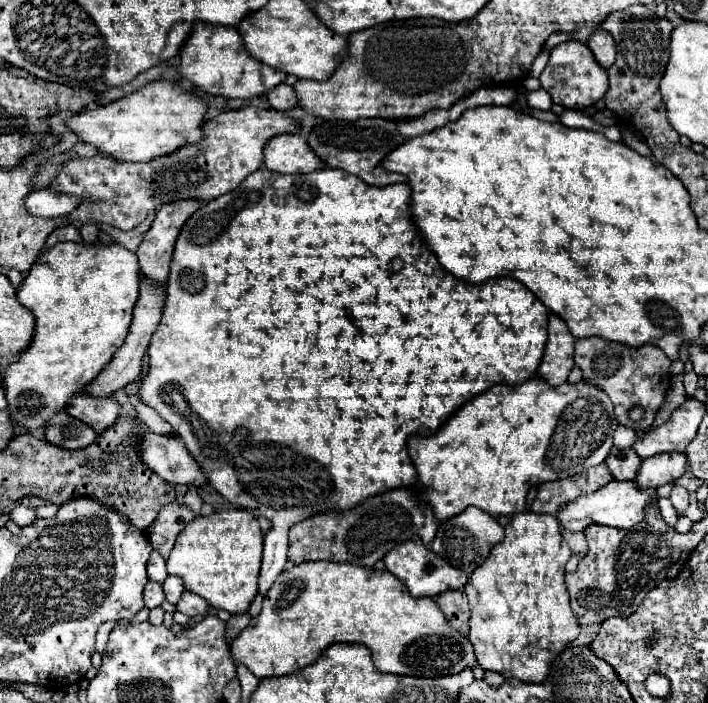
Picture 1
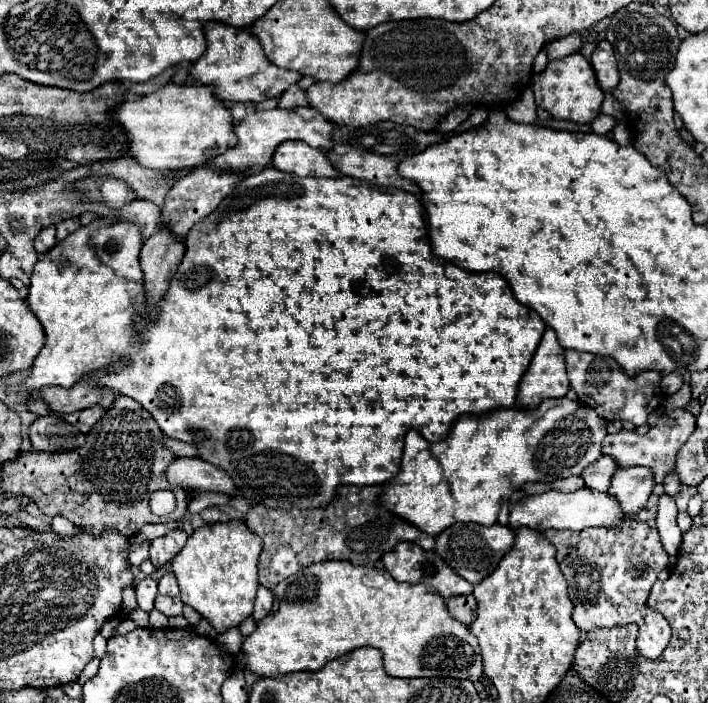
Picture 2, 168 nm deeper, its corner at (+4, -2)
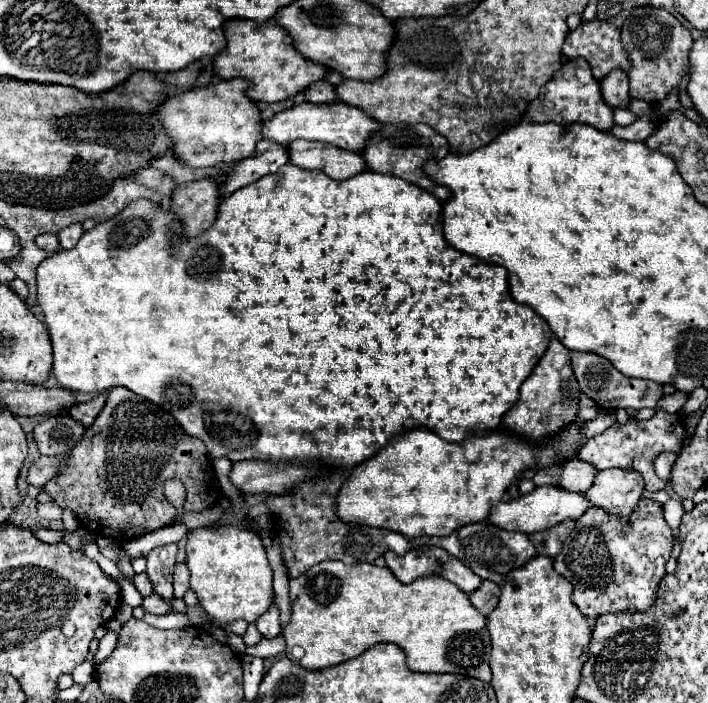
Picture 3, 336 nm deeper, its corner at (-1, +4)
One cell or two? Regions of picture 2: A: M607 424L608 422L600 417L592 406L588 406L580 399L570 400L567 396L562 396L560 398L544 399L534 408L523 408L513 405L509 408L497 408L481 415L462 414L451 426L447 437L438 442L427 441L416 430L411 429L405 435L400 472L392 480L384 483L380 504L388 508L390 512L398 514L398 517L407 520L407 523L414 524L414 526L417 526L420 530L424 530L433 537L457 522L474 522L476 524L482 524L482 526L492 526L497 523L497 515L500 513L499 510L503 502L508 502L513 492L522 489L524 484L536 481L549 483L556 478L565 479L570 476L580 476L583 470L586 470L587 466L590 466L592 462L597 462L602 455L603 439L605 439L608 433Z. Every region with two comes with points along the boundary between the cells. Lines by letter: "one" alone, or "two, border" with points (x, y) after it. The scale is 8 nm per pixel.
A: one

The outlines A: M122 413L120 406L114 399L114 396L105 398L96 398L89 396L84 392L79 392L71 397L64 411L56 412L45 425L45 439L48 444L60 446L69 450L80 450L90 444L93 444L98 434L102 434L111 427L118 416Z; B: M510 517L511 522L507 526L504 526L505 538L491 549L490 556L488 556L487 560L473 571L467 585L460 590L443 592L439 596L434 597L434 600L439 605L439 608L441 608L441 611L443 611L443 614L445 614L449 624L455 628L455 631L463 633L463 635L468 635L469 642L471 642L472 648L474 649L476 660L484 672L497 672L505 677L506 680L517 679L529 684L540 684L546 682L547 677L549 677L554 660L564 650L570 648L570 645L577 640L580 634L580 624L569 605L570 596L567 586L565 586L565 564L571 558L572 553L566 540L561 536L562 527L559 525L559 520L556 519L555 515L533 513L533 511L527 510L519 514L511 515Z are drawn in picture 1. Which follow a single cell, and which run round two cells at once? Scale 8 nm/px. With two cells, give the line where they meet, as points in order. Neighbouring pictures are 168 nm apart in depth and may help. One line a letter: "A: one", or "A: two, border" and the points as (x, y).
A: two, border (63, 411), (86, 423), (97, 434)
B: two, border (462, 589), (466, 595), (471, 612), (468, 621), (468, 634)

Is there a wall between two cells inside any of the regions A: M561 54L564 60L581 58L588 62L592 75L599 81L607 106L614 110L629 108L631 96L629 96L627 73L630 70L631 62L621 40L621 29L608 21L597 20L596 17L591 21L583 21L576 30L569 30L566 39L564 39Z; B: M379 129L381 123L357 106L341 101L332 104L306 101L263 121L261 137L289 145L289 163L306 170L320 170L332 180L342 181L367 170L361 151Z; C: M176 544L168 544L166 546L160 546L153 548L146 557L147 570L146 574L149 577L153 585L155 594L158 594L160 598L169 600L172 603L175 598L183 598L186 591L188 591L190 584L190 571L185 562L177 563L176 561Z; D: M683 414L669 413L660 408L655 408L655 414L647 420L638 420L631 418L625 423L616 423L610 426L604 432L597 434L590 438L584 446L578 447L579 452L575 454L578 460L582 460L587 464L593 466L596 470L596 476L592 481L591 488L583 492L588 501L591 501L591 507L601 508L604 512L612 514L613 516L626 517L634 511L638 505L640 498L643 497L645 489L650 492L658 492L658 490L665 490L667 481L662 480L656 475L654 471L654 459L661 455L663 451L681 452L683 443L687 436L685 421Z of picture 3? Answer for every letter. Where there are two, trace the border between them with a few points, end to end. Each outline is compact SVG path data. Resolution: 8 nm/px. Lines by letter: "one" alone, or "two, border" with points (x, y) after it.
A: two, border (627, 72), (617, 68), (610, 71), (599, 81)
B: two, border (288, 144), (296, 138), (302, 138), (326, 141), (337, 147), (360, 153)
C: two, border (177, 563), (172, 573), (172, 592), (175, 597)
D: two, border (597, 471), (616, 467), (627, 470), (633, 468), (641, 476), (645, 488)

